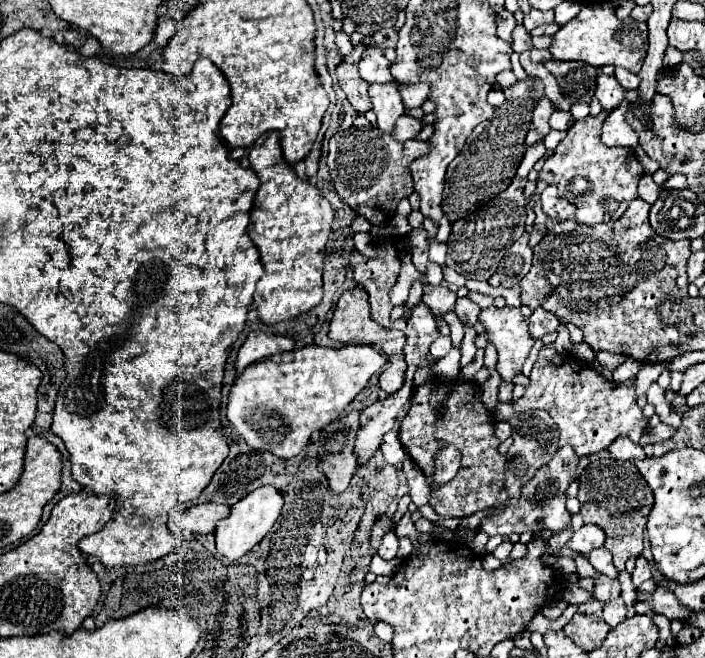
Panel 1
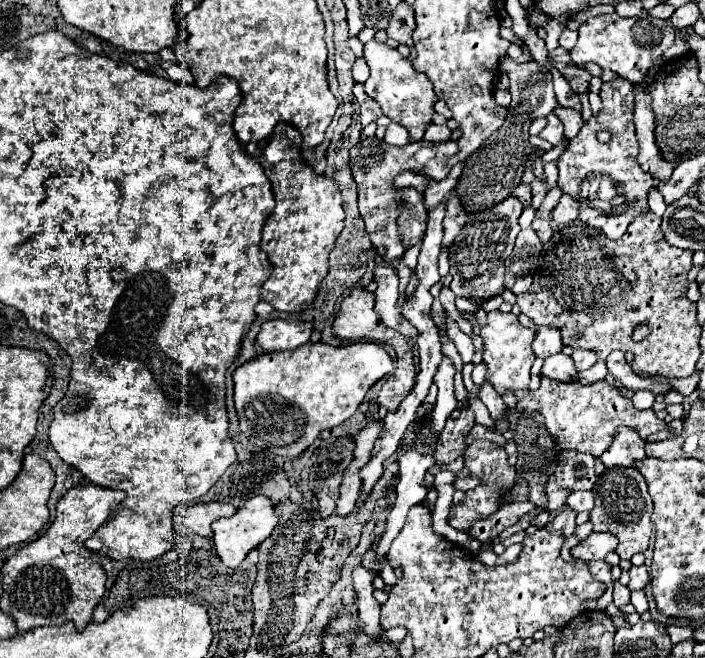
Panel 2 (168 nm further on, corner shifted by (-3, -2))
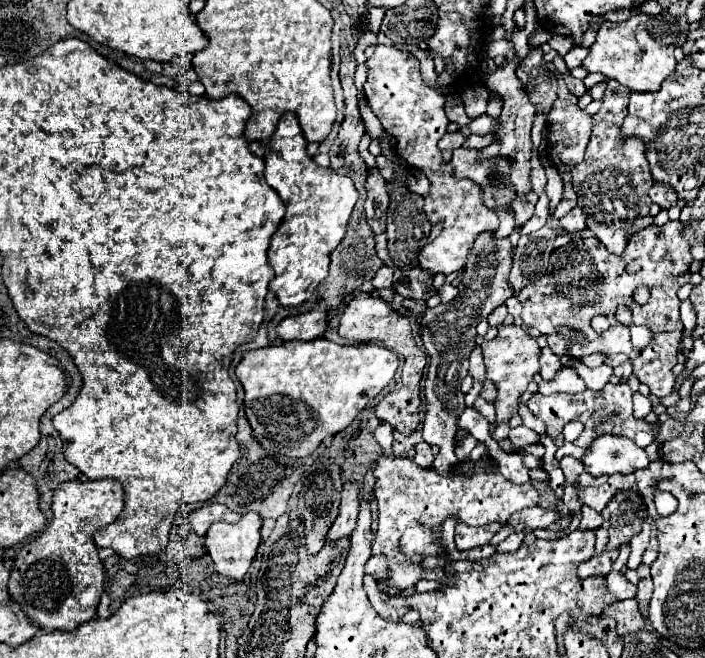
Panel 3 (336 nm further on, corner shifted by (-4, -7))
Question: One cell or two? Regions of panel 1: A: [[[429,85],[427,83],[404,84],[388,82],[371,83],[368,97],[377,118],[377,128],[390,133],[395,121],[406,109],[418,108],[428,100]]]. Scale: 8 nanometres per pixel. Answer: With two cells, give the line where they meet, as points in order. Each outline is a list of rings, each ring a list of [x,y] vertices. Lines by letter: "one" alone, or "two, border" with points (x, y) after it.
A: two, border (395, 83), (397, 91), (401, 95), (401, 102), (406, 108)

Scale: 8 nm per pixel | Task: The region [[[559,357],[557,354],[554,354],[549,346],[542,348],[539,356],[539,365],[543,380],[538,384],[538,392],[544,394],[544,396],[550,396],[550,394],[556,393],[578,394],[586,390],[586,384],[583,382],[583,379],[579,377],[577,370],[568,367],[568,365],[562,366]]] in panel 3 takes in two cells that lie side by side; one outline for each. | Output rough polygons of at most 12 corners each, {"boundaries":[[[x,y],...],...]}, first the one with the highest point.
{"boundaries":[[[549,346],[539,356],[540,374],[552,381],[560,371],[560,356]],[[562,366],[552,381],[542,380],[538,392],[578,394],[586,384],[577,370]]]}

